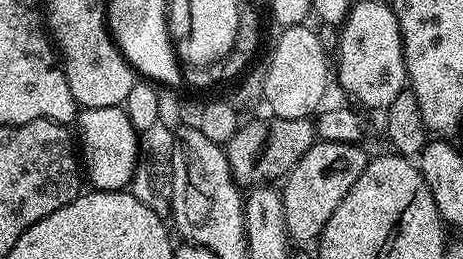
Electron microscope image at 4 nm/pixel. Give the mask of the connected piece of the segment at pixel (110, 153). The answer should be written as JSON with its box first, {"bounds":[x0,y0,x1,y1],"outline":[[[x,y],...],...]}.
{"bounds":[77,106,141,192],"outline":[[[115,106],[83,109],[77,119],[78,125],[79,149],[86,178],[88,175],[92,183],[90,186],[94,190],[117,190],[119,192],[128,188],[139,167],[137,155],[141,141],[138,131],[131,123],[124,108]]]}

